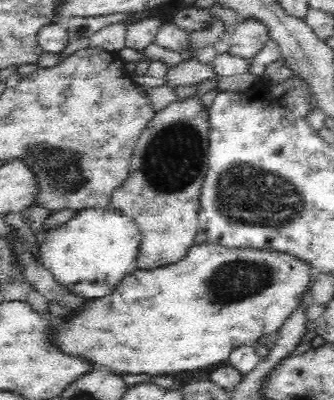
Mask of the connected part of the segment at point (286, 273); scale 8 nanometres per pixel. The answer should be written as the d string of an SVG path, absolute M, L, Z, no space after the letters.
M202 243L193 245L186 257L178 263L158 267L152 270L136 270L132 275L128 274L116 284L116 289L112 295L106 295L102 299L92 299L92 301L82 301L76 309L68 311L64 317L52 321L48 325L48 345L56 349L58 353L66 357L74 357L78 361L84 361L88 365L104 367L112 373L122 375L158 375L158 373L178 373L178 371L194 371L194 369L210 368L211 365L218 365L222 361L227 361L229 353L238 346L253 344L258 341L263 334L273 335L276 329L282 325L285 315L293 308L297 295L305 288L305 285L313 278L314 272L302 261L294 259L289 255L282 255L275 251L256 251L245 249L226 249L218 244Z

